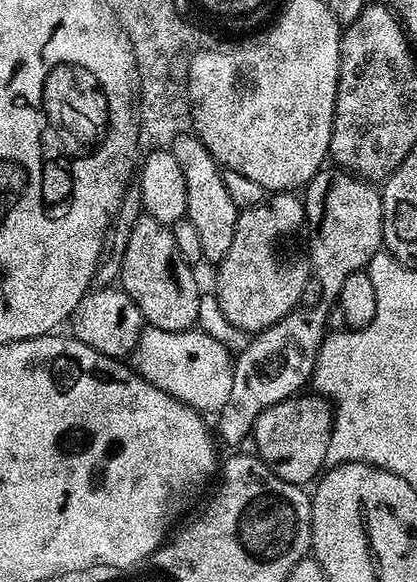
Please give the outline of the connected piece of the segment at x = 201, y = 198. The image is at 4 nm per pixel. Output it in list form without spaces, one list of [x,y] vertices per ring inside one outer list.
[[[194,133],[177,135],[169,149],[177,164],[181,164],[181,172],[185,172],[185,188],[189,192],[186,221],[192,222],[201,236],[204,259],[212,264],[223,262],[229,248],[233,248],[241,213],[237,204],[233,204],[233,196],[229,196],[229,188],[225,188],[223,170]]]

